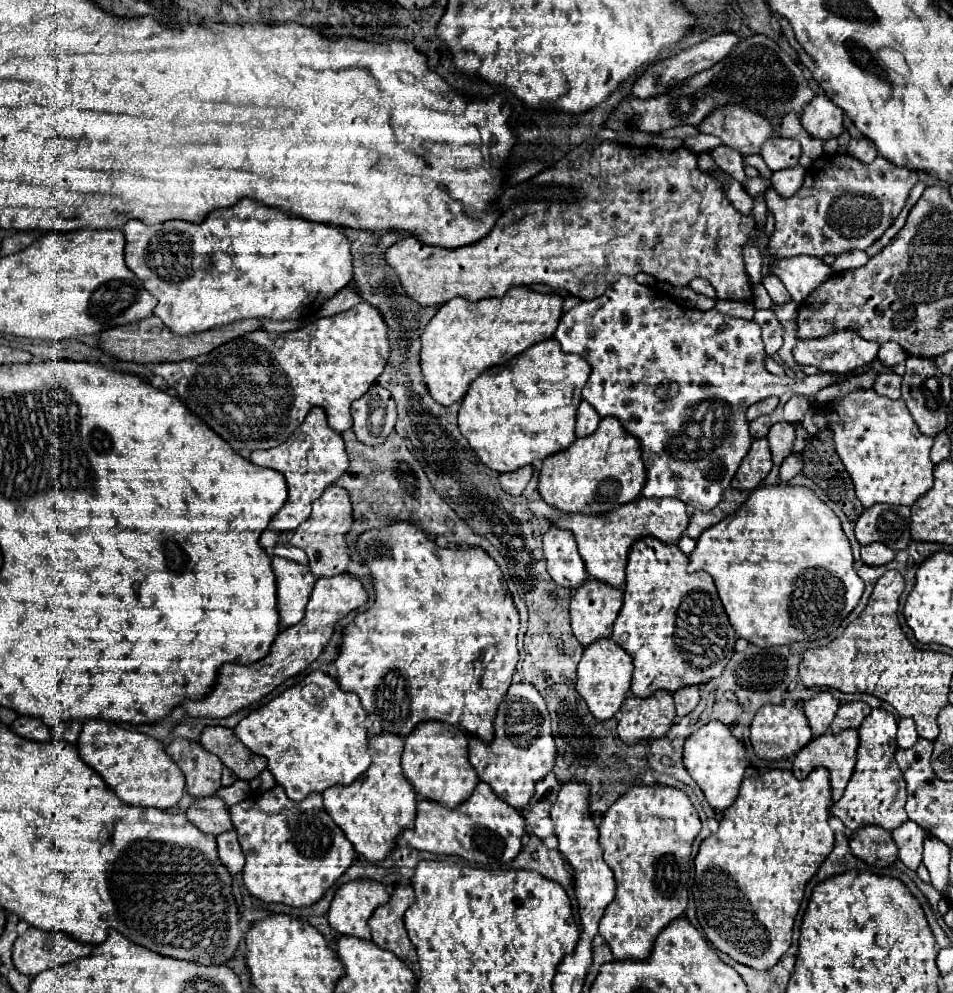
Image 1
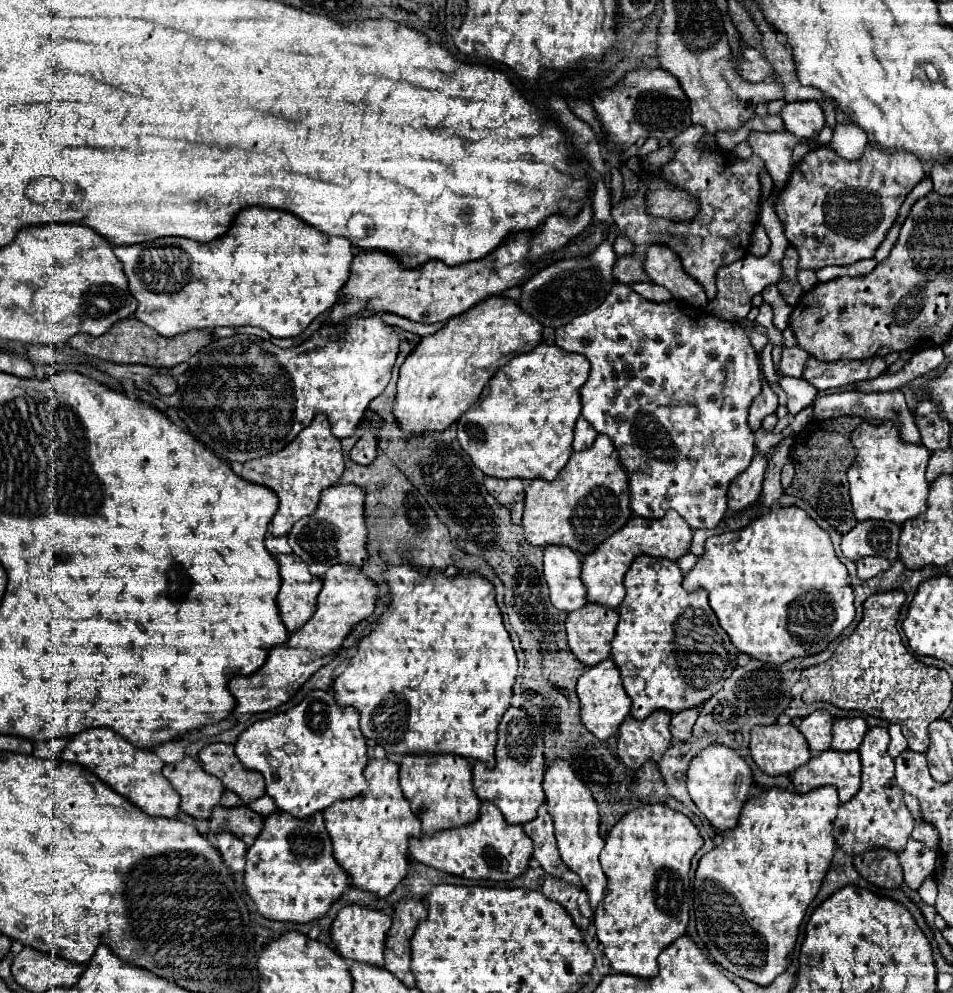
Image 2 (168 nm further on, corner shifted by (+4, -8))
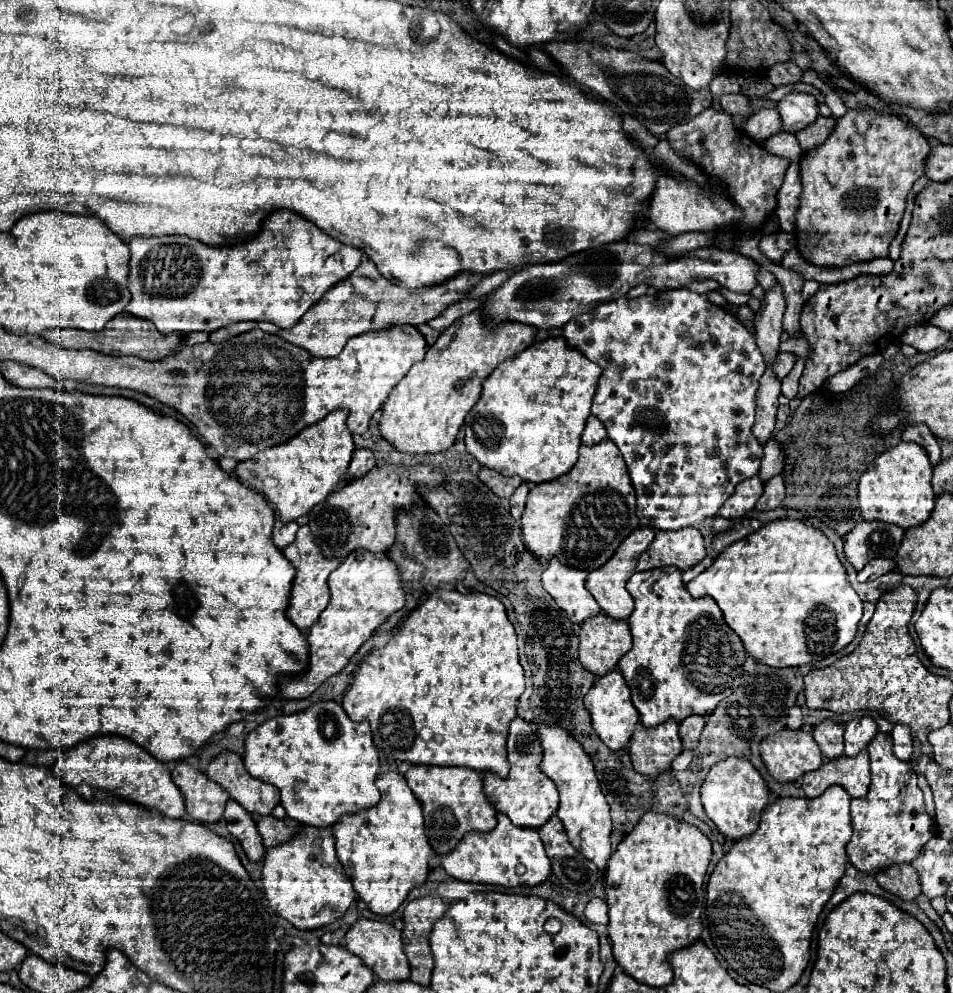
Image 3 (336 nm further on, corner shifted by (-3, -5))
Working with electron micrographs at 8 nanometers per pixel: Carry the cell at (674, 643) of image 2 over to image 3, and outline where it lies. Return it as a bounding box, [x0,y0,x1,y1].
[617,568,747,728]

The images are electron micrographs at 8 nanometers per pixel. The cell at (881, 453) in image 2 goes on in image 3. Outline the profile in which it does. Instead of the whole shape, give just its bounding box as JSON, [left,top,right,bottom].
[859,442,935,528]

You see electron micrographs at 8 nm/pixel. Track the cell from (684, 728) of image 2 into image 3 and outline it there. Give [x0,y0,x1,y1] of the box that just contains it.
[679,716,705,750]

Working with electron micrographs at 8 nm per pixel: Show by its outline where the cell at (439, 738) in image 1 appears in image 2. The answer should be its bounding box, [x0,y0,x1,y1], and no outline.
[400,755,480,833]

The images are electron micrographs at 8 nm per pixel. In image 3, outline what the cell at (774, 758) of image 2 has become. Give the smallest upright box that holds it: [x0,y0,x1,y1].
[761,728,823,782]

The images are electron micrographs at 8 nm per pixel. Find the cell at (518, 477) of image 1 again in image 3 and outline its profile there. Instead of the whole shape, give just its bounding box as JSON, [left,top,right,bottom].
[479,468,523,498]

